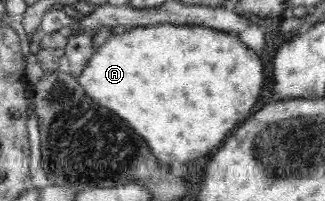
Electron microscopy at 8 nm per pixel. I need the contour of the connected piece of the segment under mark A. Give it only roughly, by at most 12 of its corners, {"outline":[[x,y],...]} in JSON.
{"outline":[[238,33],[112,34],[77,75],[168,171],[216,153],[268,80]]}

